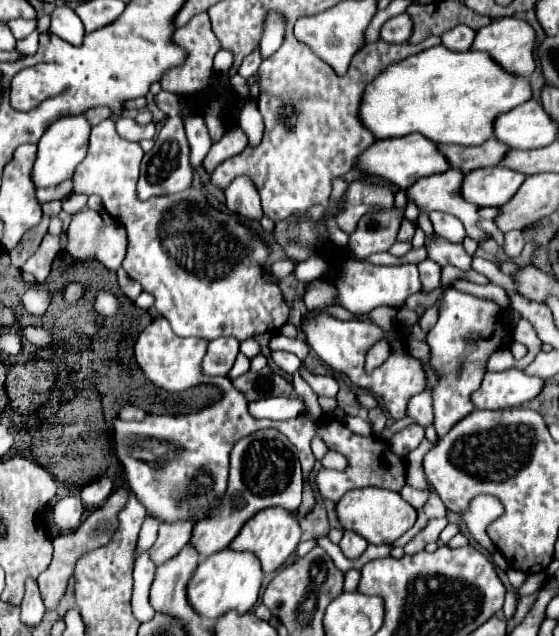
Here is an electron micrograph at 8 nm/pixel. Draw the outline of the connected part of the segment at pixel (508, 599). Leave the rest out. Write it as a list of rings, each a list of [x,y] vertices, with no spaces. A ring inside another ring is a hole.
[[[507,589],[505,593],[505,605],[503,605],[503,613],[505,613],[505,619],[511,619],[513,613],[515,613],[517,605],[517,595],[513,593],[513,589]],[[507,609],[507,611],[505,611]]]

